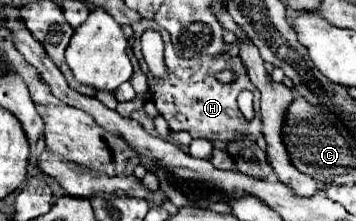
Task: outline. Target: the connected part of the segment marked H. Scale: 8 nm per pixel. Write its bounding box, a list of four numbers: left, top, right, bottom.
[148,55,262,141]

